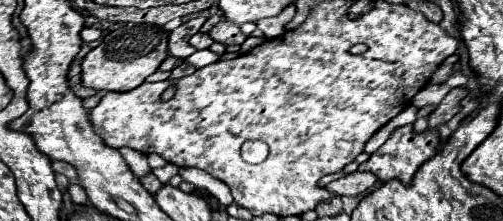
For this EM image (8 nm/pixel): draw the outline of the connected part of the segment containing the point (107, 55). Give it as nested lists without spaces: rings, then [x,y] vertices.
[[[125,26],[111,30],[103,36],[101,46],[93,48],[81,62],[83,86],[105,92],[125,92],[141,86],[149,74],[153,74],[159,64],[167,58],[167,38],[169,34],[159,26]]]

